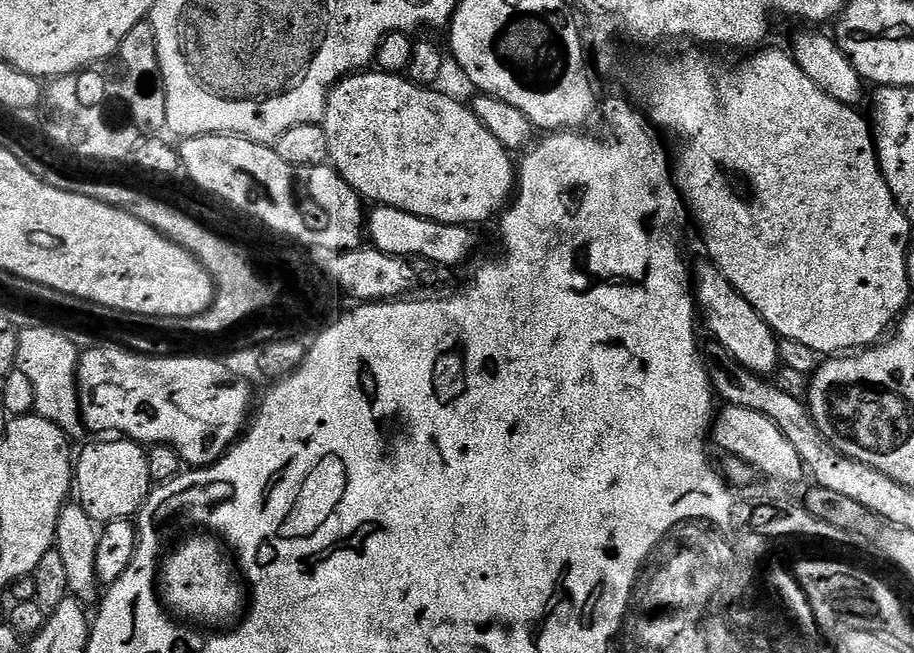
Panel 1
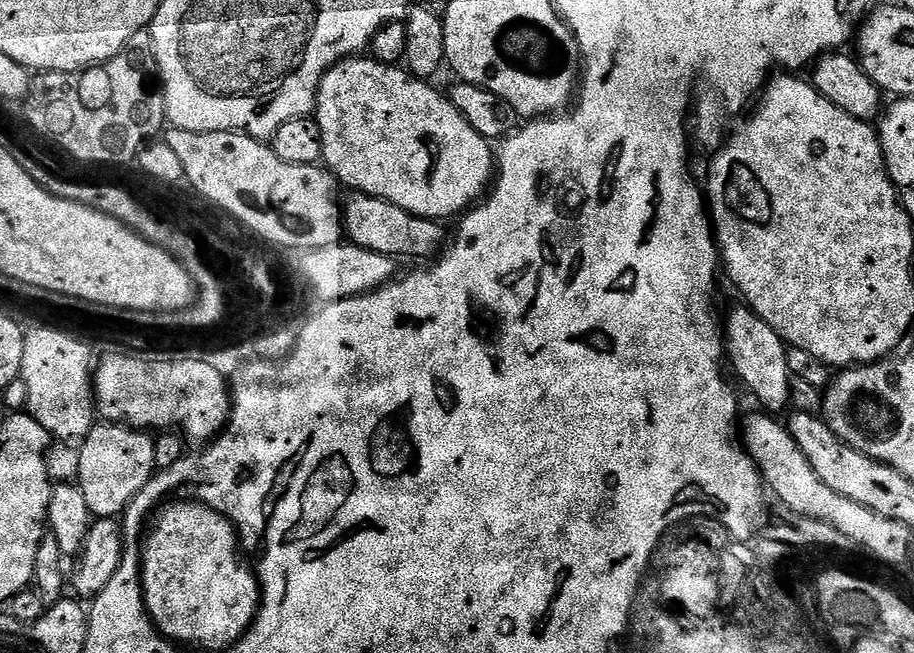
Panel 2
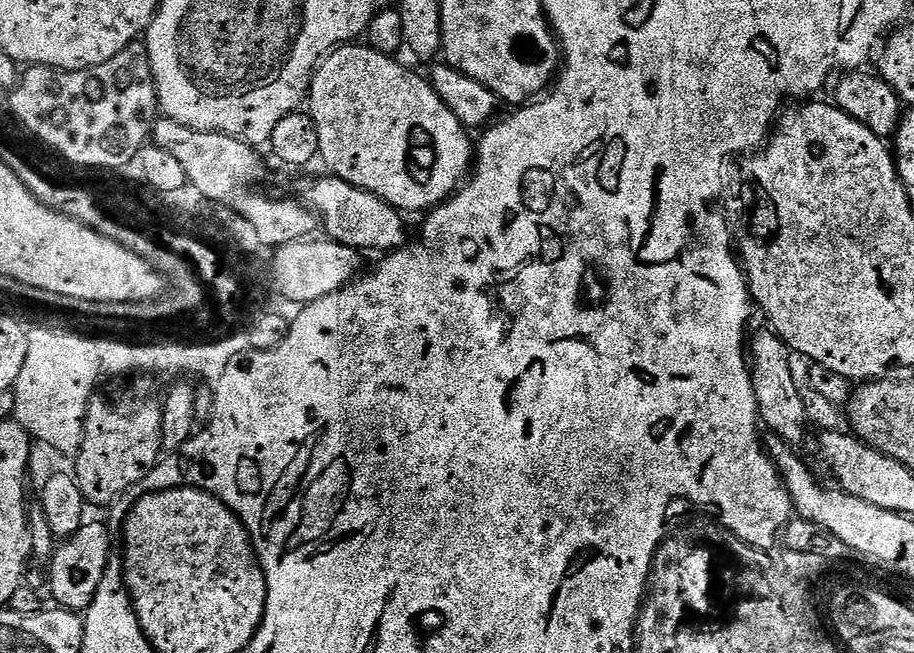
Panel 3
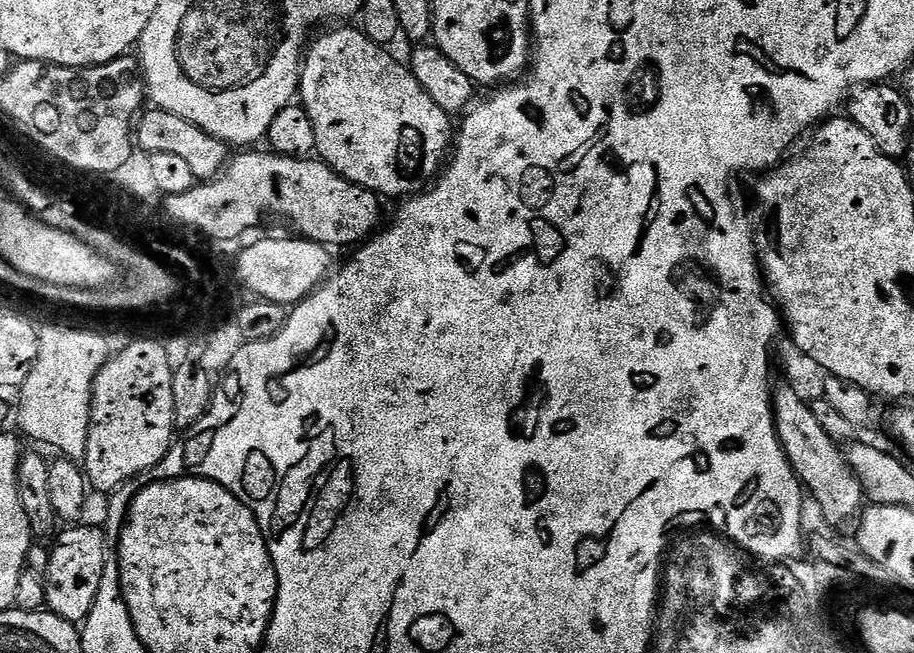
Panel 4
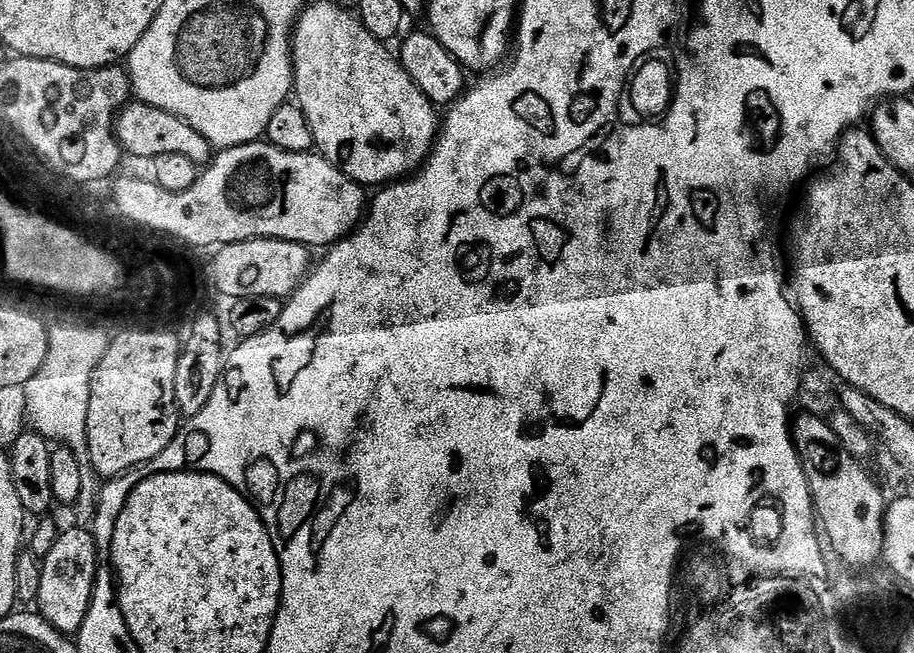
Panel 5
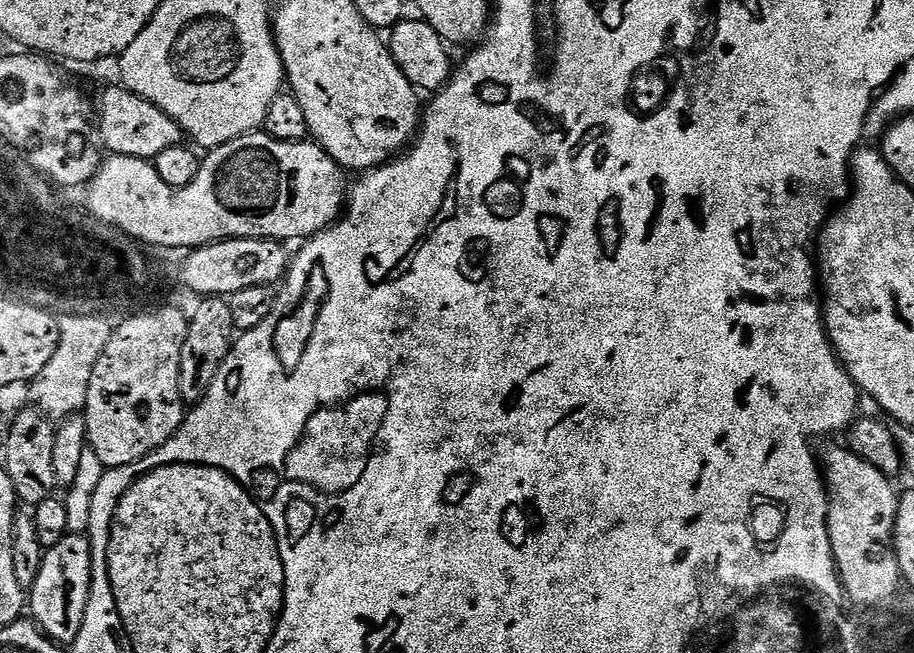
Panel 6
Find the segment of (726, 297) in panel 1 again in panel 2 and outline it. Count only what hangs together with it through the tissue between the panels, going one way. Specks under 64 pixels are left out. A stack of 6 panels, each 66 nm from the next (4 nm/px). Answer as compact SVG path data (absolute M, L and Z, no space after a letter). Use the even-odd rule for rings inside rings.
M739 306L726 312L722 335L726 354L740 380L752 391L759 407L769 414L787 413L791 405L792 371L788 365L789 345L785 344L774 329L757 312L747 306Z

